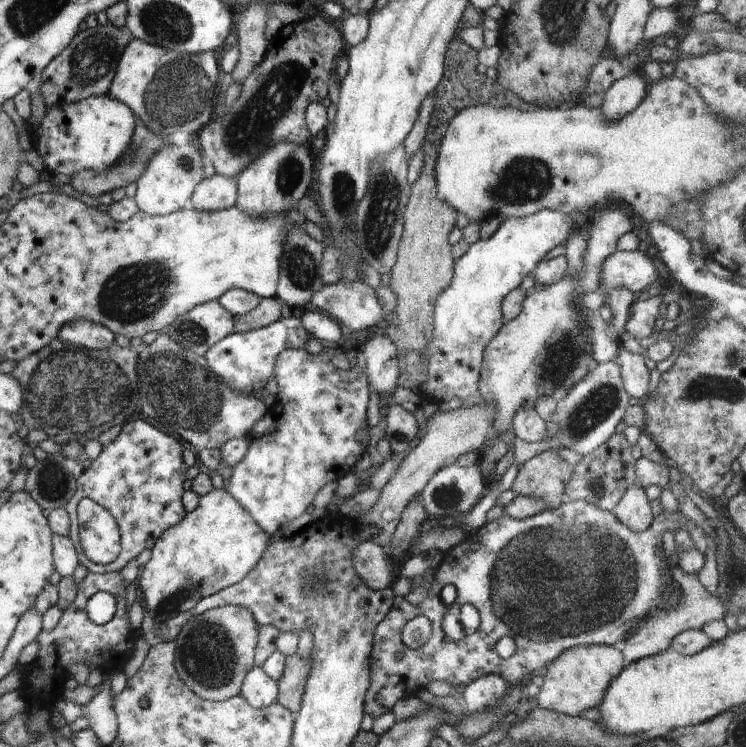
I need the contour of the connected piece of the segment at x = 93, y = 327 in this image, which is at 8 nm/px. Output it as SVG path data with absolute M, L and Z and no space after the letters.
M76 319L62 325L57 337L65 343L96 351L104 351L115 344L115 334L111 330L86 319Z

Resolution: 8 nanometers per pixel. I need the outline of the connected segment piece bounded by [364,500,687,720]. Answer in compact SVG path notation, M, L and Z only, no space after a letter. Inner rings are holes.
M581 500L562 503L558 508L546 509L545 511L539 512L538 514L535 514L527 519L518 520L509 517L508 515L504 515L500 519L495 519L491 522L484 523L478 529L472 531L466 539L462 540L462 542L458 544L458 546L451 548L449 553L443 554L442 560L438 563L437 568L433 572L434 578L432 578L432 583L429 584L430 592L428 593L426 600L421 602L416 607L416 614L423 614L426 618L429 618L432 625L432 634L424 645L421 647L419 646L418 649L410 649L410 647L404 645L402 642L400 634L403 626L407 622L404 622L404 598L398 598L398 595L396 595L396 598L393 598L394 604L392 603L392 608L386 615L386 618L376 625L369 666L370 684L364 703L365 714L370 715L374 720L376 720L385 712L392 711L393 706L398 701L401 701L406 697L415 696L419 689L426 688L426 684L428 684L428 682L432 682L432 680L442 680L442 682L448 682L448 684L454 686L457 691L462 691L474 679L494 673L500 675L507 682L508 686L511 685L514 687L515 685L524 685L528 684L528 682L539 681L544 675L544 672L546 672L547 666L569 648L578 645L610 645L613 647L620 647L621 644L624 643L624 640L626 640L628 634L635 627L637 628L640 624L642 624L650 615L650 612L655 611L657 607L662 607L665 604L665 601L668 601L671 598L671 591L678 588L678 590L682 592L680 599L683 597L684 589L679 586L678 579L675 579L676 576L674 572L670 572L667 569L667 564L663 559L664 551L662 549L662 534L668 531L674 534L676 528L678 528L678 530L680 530L680 528L687 530L686 517L680 510L674 512L662 511L658 516L653 518L652 524L645 531L634 532L631 528L625 527L624 524L616 518L613 511L601 509L595 504L590 504L589 502ZM448 584L452 584L452 586L454 586L457 590L454 606L450 608L444 603L444 601L442 601L442 597L440 597L442 588L444 588L444 586L448 586ZM466 603L472 604L472 606L478 610L478 614L480 614L481 618L480 626L476 629L474 634L470 636L466 635L460 641L452 643L452 640L446 636L444 630L442 629L443 616L450 610L457 611ZM503 636L510 636L517 646L513 656L507 659L500 657L500 655L496 653L496 649L494 649L496 642L498 642L498 640L500 640Z

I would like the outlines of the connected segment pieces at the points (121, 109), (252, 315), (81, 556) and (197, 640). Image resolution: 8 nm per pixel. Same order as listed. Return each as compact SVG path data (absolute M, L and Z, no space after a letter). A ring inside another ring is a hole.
M108 94L63 104L63 107L47 106L45 115L37 124L36 142L33 148L42 157L44 170L49 173L72 176L81 170L103 171L124 158L127 148L131 146L136 123L136 116L132 110Z
M276 297L263 298L248 314L233 316L236 333L253 331L282 317L282 302Z
M137 414L136 420L121 425L119 435L102 447L89 468L77 478L74 494L65 506L69 514L69 533L74 543L78 562L93 573L120 571L127 562L134 560L143 550L150 550L163 532L178 524L186 511L182 502L183 482L186 480L186 464L182 459L182 444L168 433L156 428L146 418ZM83 498L104 503L116 519L121 534L121 551L107 565L93 563L85 554L79 541L77 504Z
M224 605L203 612L201 615L192 615L180 629L175 638L176 643L174 666L179 677L187 687L205 701L225 701L233 696L240 695L245 676L255 666L255 648L258 638L258 624L253 614L244 607Z

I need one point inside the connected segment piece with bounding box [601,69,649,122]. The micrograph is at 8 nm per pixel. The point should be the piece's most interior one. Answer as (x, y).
(624, 95)

